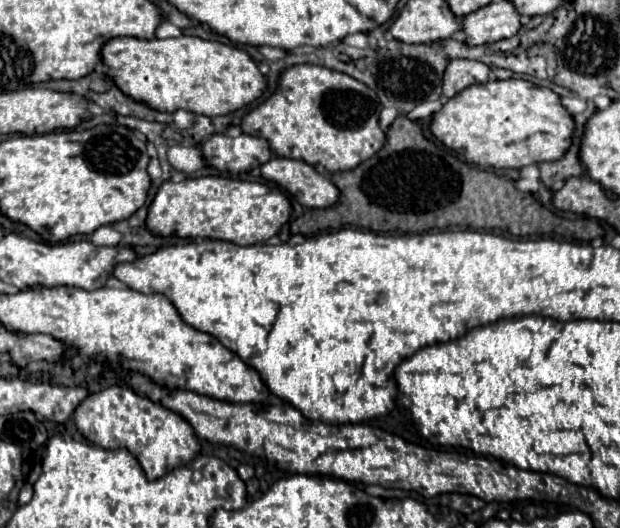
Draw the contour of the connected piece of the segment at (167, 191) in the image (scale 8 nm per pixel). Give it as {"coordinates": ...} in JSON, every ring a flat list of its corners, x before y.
{"coordinates":[[206,176,206,178,186,178,182,182,164,182,152,204,148,206,146,216,146,228,154,236,176,236,176,238,214,238,214,240,226,240,238,246,252,246,258,242,264,242,280,232,282,224,288,222,292,214,290,200,274,186,262,184,262,182,240,182,232,178,218,178,218,176]]}

